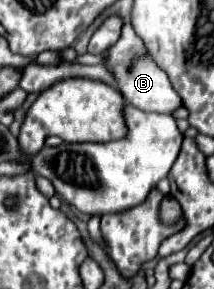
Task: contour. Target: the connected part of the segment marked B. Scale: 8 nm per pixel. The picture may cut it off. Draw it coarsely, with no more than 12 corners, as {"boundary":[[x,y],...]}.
{"boundary":[[129,21],[107,65],[123,97],[141,111],[183,105],[145,55]]}

